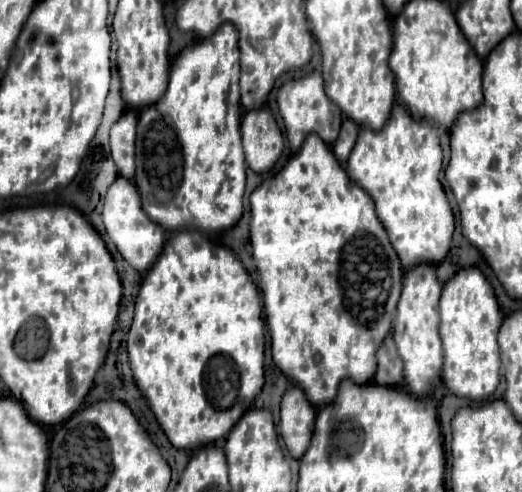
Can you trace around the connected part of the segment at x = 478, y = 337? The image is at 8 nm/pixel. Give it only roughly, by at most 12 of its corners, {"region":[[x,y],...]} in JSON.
{"region":[[477,268],[443,286],[443,384],[485,400],[503,312]]}

